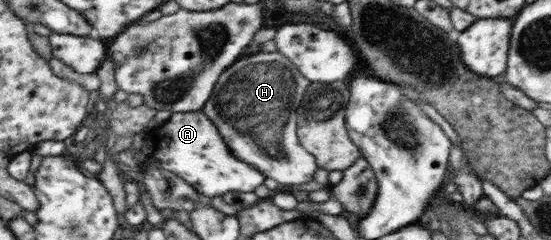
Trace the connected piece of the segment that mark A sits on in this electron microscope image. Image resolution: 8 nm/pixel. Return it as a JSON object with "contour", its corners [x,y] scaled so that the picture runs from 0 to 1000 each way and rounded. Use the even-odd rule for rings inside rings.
{"contour":[[[330,467],[310,471],[303,504],[289,525],[270,533],[260,588],[249,625],[249,700],[260,721],[267,692],[278,692],[285,708],[303,708],[325,742],[332,742],[350,792],[358,792],[368,817],[394,825],[408,800],[459,800],[474,758],[477,733],[448,692],[448,667],[434,675],[434,650],[419,633],[419,600],[405,575],[405,550],[394,558],[390,525],[376,500],[374,471]],[[408,600],[412,617],[408,617]],[[423,650],[430,658],[423,658]]]}

